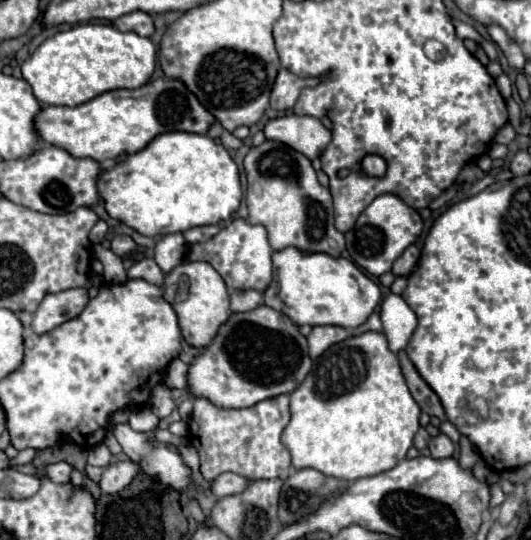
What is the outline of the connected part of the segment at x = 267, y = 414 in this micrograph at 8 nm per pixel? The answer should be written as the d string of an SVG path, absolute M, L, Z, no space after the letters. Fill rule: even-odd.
M275 396L255 404L253 408L229 410L211 404L205 398L195 400L191 418L191 440L201 456L201 474L205 480L213 480L223 472L233 472L249 480L257 478L281 478L291 472L291 456L281 444L281 432L289 422L289 396Z

